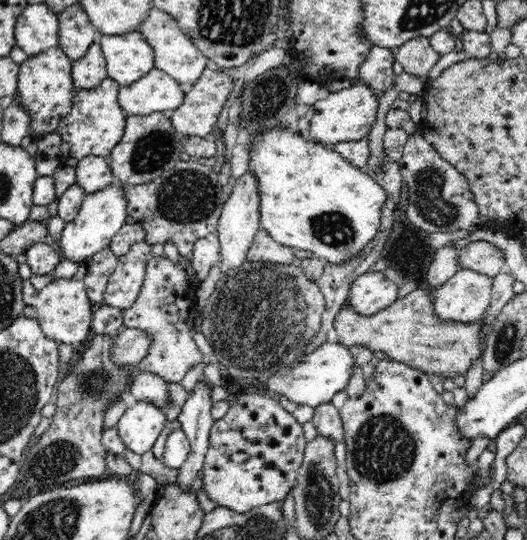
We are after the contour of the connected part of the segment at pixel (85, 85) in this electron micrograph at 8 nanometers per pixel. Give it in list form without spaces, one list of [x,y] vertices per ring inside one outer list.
[[[99,41],[91,45],[85,57],[72,62],[71,76],[75,91],[97,87],[107,75],[107,62]]]

